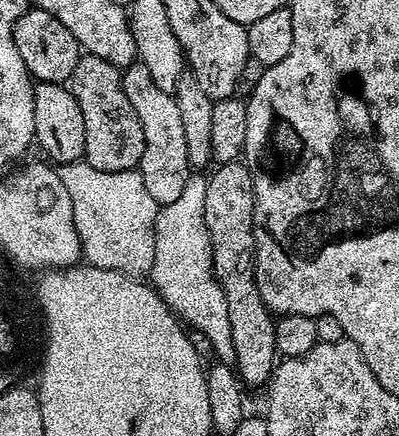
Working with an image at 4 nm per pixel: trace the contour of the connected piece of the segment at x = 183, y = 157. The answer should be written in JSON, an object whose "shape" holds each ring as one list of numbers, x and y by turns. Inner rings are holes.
{"shape":[[134,61,124,66,121,82,123,91,131,107,139,115,139,123,143,127,143,159,139,172,151,199,155,199,157,206,171,203,179,199,183,187,191,175,191,166,187,159,187,138,183,136,183,118,179,116,179,103,173,94,161,90,155,79,151,79,151,71,143,67,141,61]]}

